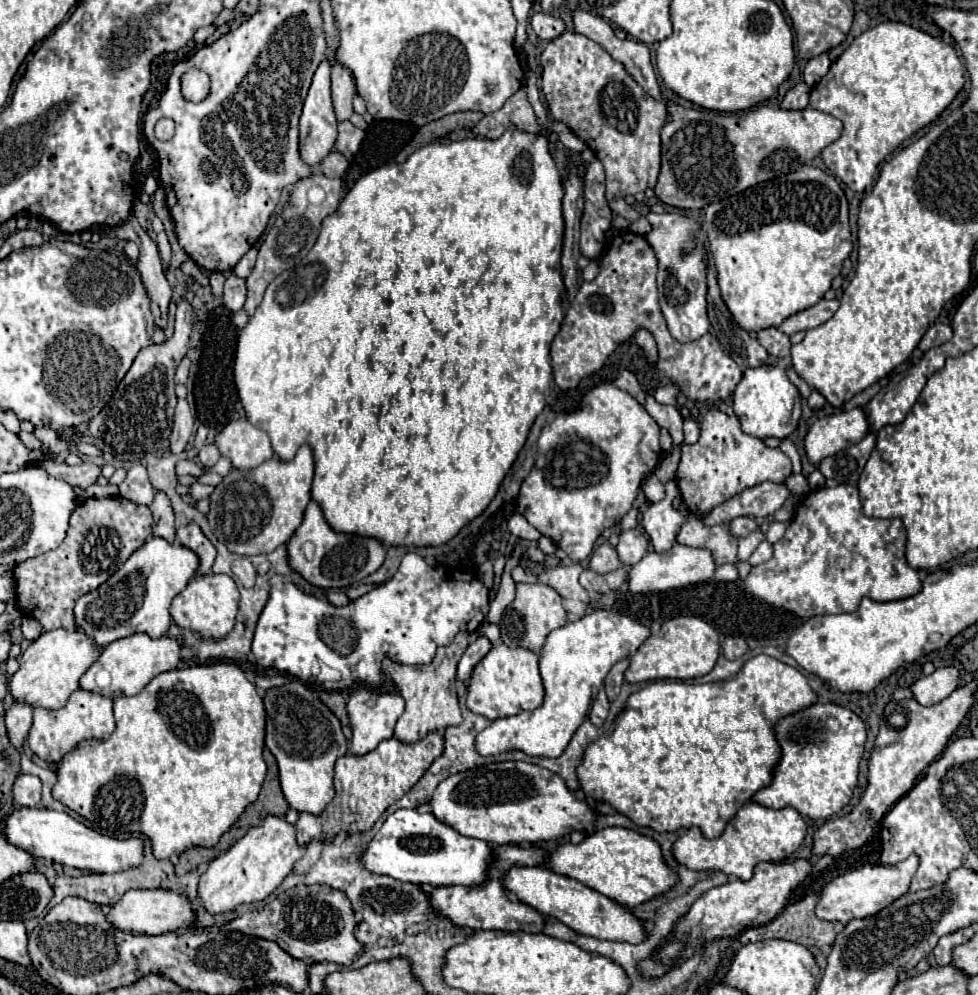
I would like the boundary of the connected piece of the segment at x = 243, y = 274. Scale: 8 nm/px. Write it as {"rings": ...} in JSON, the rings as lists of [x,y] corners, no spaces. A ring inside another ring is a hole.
{"rings":[[[250,248],[250,250],[242,256],[242,260],[234,266],[234,274],[236,274],[238,278],[246,280],[246,278],[250,276],[250,272],[252,272],[252,268],[254,268],[254,262],[256,262],[256,254],[258,254],[258,250],[256,250],[256,248]]]}

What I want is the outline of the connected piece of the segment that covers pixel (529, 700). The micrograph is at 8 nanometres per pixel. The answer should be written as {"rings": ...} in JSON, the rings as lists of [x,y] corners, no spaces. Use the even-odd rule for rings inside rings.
{"rings":[[[506,644],[494,646],[472,670],[468,682],[466,706],[488,720],[516,716],[524,710],[534,710],[544,700],[542,678],[538,672],[538,654],[526,648],[508,648]]]}

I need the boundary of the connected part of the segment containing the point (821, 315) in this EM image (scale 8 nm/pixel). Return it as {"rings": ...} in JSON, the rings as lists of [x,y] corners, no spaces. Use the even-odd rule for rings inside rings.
{"rings":[[[822,298],[818,304],[814,304],[814,306],[802,310],[802,312],[798,312],[798,314],[786,318],[786,320],[778,326],[778,330],[782,330],[784,334],[792,336],[792,334],[796,334],[796,332],[800,332],[800,330],[816,328],[816,326],[824,324],[826,320],[830,320],[830,318],[834,316],[834,312],[838,310],[838,304],[840,304],[840,302],[838,302],[836,298],[834,298],[834,300],[824,300],[824,298]]]}

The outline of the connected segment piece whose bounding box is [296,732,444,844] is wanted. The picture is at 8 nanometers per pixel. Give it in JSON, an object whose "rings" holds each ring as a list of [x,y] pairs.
{"rings":[[[438,732],[426,734],[414,744],[404,744],[396,736],[382,740],[378,748],[364,756],[346,754],[336,760],[334,786],[336,794],[332,802],[322,810],[322,814],[302,812],[296,822],[296,838],[300,844],[308,844],[312,838],[320,836],[330,840],[338,832],[362,832],[370,830],[374,822],[384,814],[384,810],[400,800],[428,770],[428,766],[442,754],[444,738]]]}

